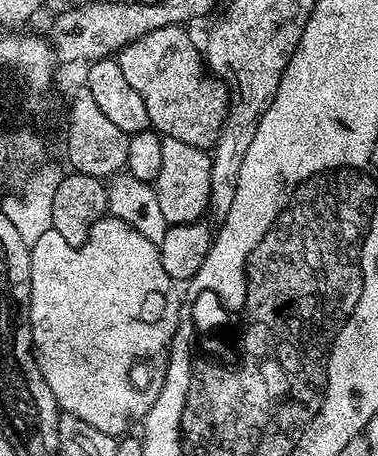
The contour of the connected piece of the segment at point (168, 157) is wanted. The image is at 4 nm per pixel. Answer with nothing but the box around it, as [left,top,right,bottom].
[152,137,212,226]

